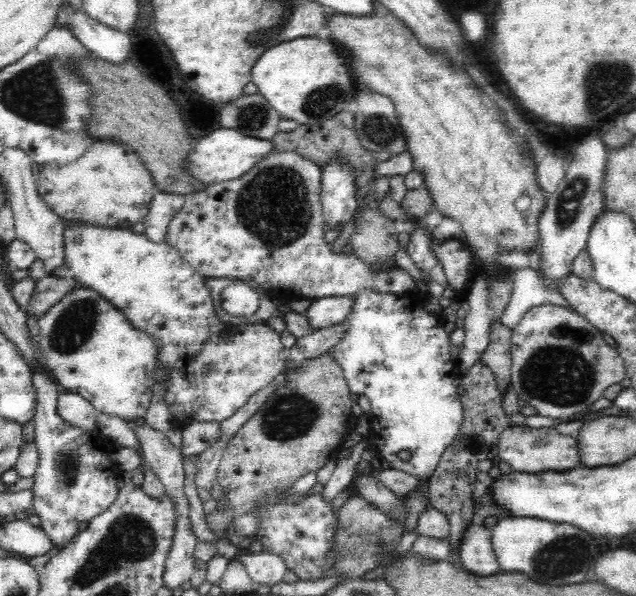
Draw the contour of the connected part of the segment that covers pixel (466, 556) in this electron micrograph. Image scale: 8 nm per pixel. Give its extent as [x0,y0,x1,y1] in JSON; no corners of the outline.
[459,520,500,576]

